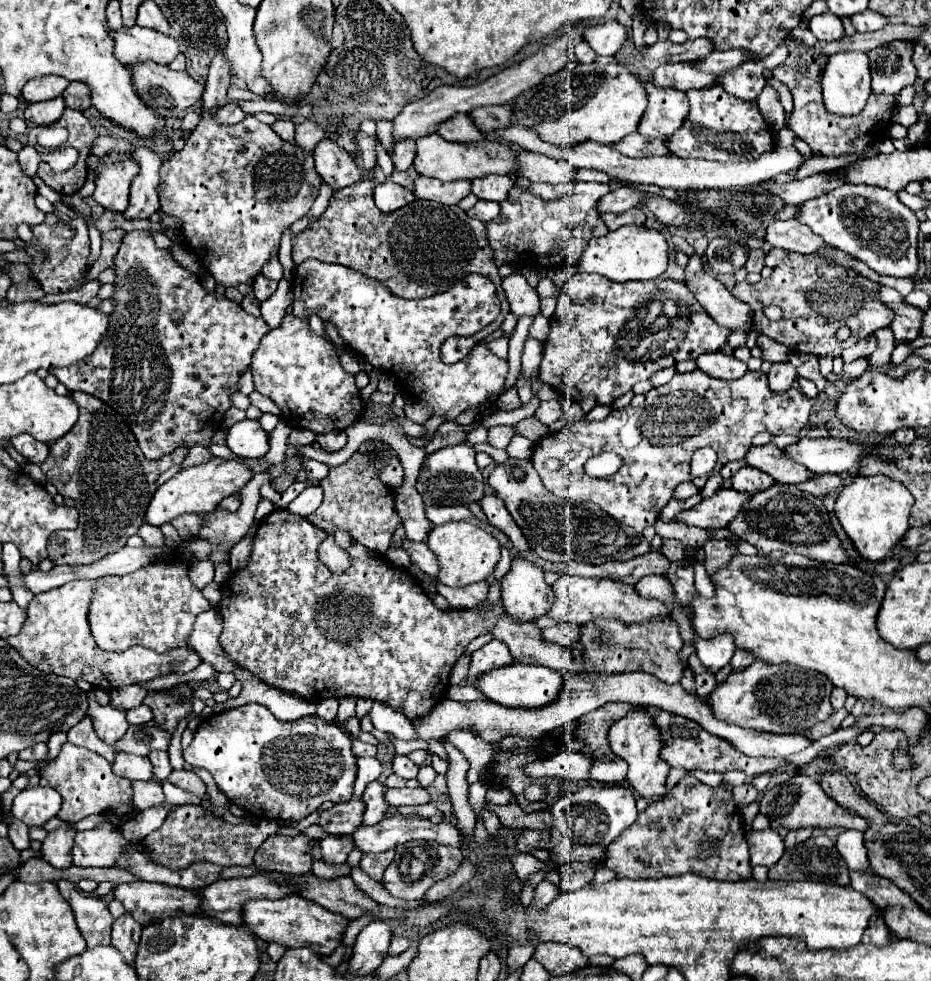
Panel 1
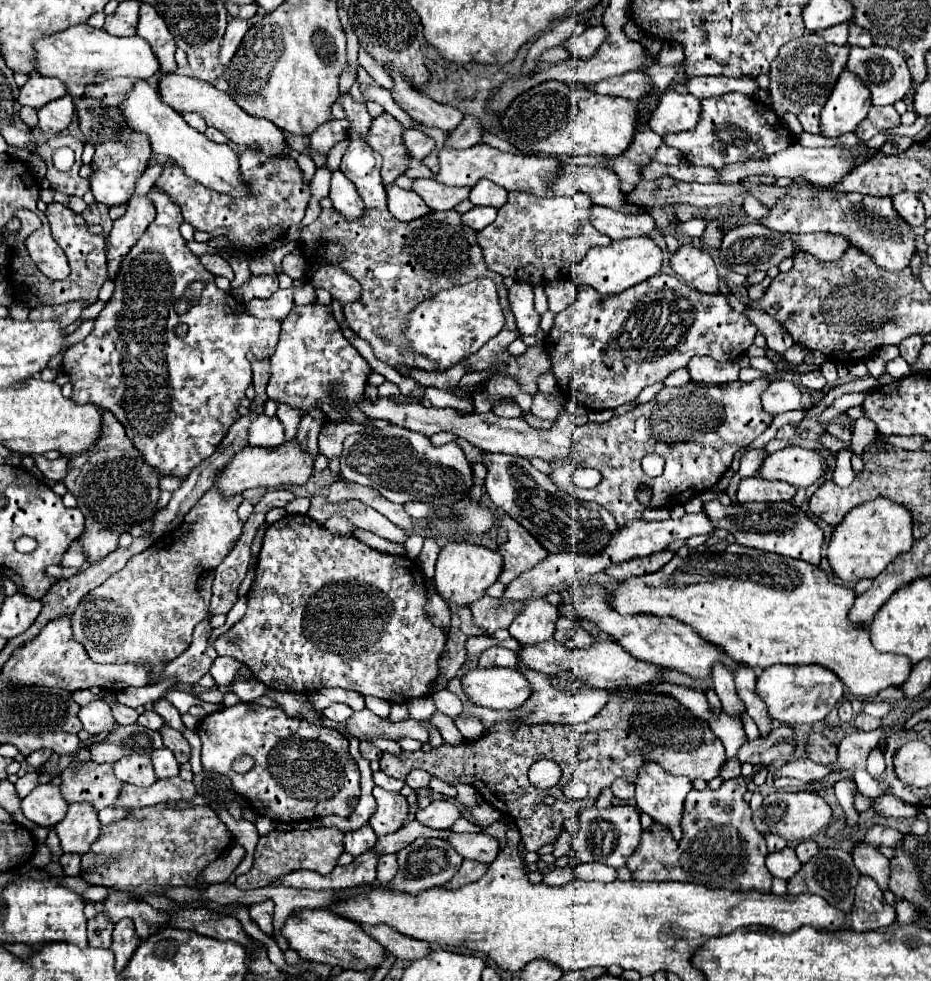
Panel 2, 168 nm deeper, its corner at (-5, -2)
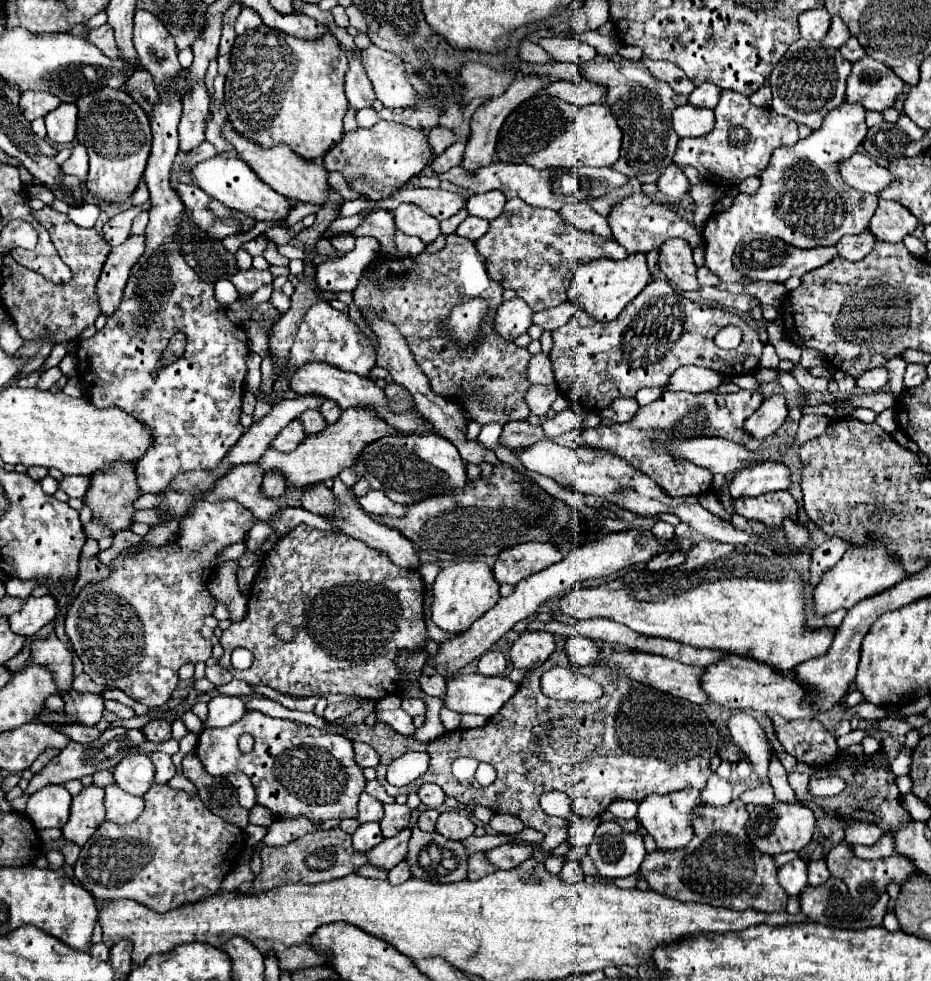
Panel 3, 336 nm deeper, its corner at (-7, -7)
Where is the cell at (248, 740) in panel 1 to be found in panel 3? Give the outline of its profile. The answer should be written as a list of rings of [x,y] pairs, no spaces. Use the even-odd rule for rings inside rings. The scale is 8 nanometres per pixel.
[[[259,711],[245,713],[229,727],[203,729],[195,755],[209,775],[239,771],[249,775],[257,793],[257,803],[267,807],[277,819],[307,817],[311,821],[327,821],[335,817],[355,817],[359,795],[365,789],[363,769],[357,767],[353,759],[353,743],[349,739],[305,723],[275,719]],[[243,733],[249,733],[255,739],[251,753],[239,751],[237,739]]]

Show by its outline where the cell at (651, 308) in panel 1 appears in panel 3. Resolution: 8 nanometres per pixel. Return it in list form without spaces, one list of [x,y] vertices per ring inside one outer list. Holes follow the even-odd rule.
[[[653,279],[613,323],[593,323],[577,311],[569,323],[553,331],[553,363],[559,393],[575,407],[591,411],[607,409],[619,397],[635,397],[643,387],[663,387],[669,375],[683,365],[713,369],[725,377],[753,373],[759,367],[763,343],[753,327],[739,315],[699,305],[679,295],[669,281]],[[737,325],[743,331],[739,349],[725,351],[713,343],[719,329]]]

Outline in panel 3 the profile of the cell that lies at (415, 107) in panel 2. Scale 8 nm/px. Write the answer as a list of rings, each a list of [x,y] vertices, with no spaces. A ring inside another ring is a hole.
[[[371,43],[361,51],[361,57],[375,95],[385,107],[411,107],[417,101],[417,95],[407,81],[405,63],[397,55]]]

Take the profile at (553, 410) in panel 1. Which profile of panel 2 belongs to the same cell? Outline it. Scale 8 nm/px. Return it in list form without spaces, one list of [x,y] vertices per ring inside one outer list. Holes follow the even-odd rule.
[[[537,392],[533,396],[533,406],[531,406],[531,414],[541,418],[541,420],[551,420],[555,422],[559,418],[563,400],[559,400],[555,394],[541,394]]]

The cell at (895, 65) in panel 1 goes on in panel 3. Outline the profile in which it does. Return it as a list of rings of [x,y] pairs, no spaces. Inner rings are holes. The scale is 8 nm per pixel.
[[[865,55],[853,63],[853,71],[847,79],[847,101],[863,105],[867,111],[881,113],[893,107],[893,101],[903,87],[905,83],[893,71]]]

